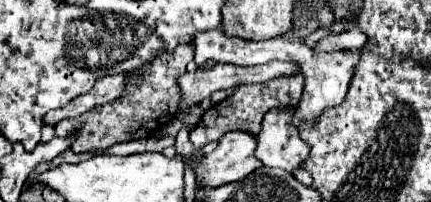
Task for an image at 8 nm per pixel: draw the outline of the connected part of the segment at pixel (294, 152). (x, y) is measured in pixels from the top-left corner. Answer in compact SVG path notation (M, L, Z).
M278 108L264 116L262 130L256 136L258 146L254 154L262 166L282 168L292 174L308 158L308 146L304 146L304 140L300 140L298 130L292 126L292 114L294 108L292 112Z

